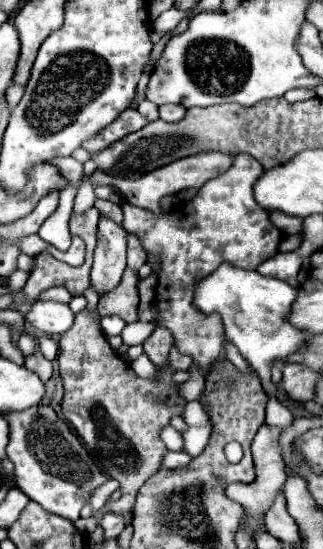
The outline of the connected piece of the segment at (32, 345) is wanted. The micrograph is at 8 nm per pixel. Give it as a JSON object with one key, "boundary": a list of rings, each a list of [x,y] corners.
{"boundary":[[[21,334],[17,346],[19,346],[19,350],[21,350],[25,356],[33,356],[33,354],[37,352],[37,342],[35,342],[35,338],[31,338],[29,334]]]}

